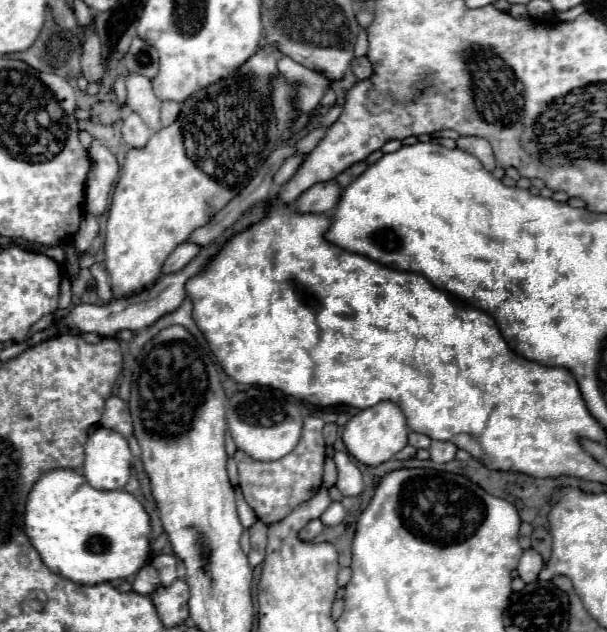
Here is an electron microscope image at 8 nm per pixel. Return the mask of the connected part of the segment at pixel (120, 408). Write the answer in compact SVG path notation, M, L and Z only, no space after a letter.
M112 395L106 401L100 425L102 427L110 427L112 431L116 431L116 433L120 433L124 437L130 437L132 435L132 417L130 417L128 405L120 397Z

